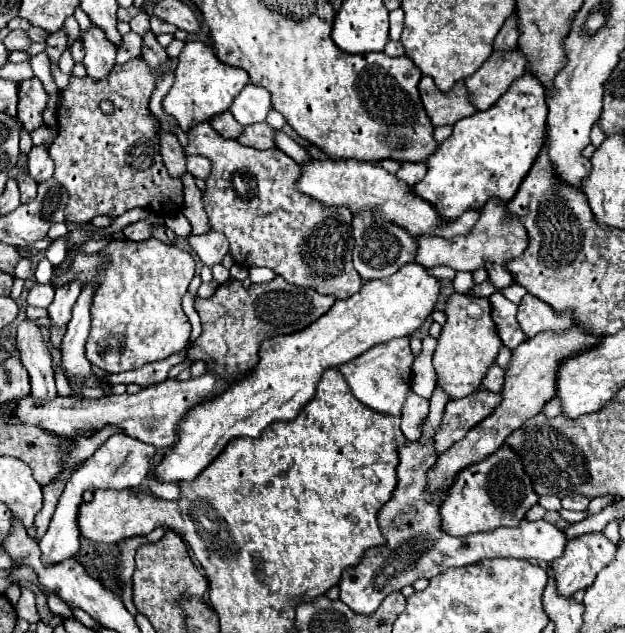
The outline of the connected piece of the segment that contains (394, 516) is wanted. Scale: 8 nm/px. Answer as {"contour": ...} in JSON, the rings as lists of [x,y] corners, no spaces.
{"contour":[[[434,438],[422,442],[406,442],[398,448],[400,464],[396,468],[398,486],[392,498],[378,512],[378,524],[384,536],[384,544],[368,548],[362,560],[346,568],[340,578],[340,600],[356,614],[372,614],[380,602],[394,590],[414,584],[418,578],[434,578],[452,566],[478,564],[486,558],[518,558],[518,560],[540,560],[550,562],[562,556],[566,538],[556,526],[538,520],[522,520],[516,528],[500,528],[494,532],[478,532],[470,536],[450,536],[442,528],[440,516],[440,494],[428,492],[428,472],[438,460],[434,450]]]}

